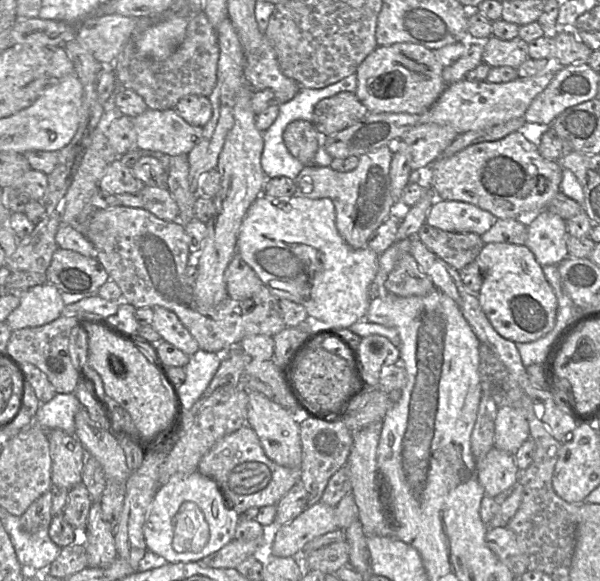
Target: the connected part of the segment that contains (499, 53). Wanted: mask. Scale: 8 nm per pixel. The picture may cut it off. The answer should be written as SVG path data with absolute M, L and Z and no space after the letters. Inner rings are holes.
M491 35L483 41L482 61L491 68L509 66L517 69L528 58L528 43L519 37L501 40Z

